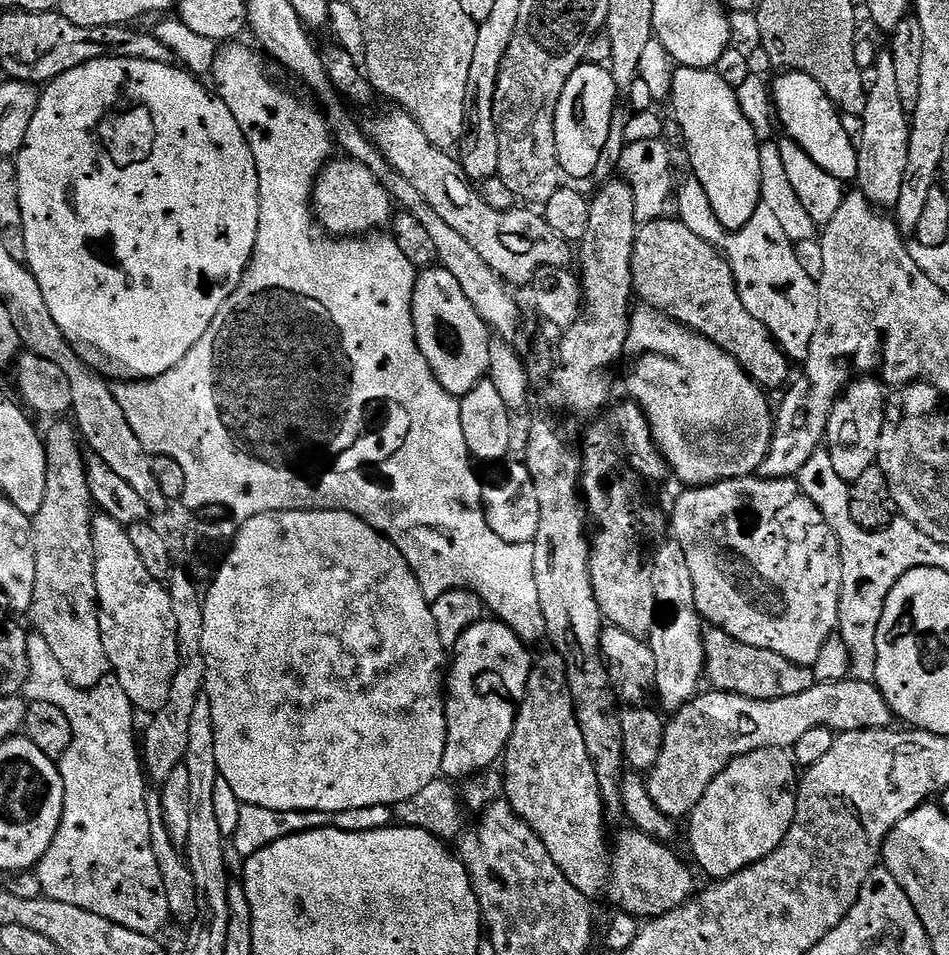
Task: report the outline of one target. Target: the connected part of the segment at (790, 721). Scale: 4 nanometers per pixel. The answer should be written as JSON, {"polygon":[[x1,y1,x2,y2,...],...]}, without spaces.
{"polygon":[[849,678,838,682,816,683,803,694,790,698,755,700,738,694,708,690,698,694,665,723,662,754,647,773,648,793,669,818,687,817,702,802,710,782,739,756,763,748,790,750,814,726,826,726,834,733,871,728,891,728,892,707,870,680]]}

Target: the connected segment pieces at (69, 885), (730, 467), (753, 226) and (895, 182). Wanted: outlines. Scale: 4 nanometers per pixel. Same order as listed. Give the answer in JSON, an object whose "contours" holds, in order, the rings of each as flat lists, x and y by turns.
{"contours":[[[35,632,29,633,27,640,28,656,28,676,24,684,23,695,27,701,51,702,63,710,66,718,70,718,70,730,72,731,72,741,70,750,58,762,60,773,62,774,62,786,64,787,64,809,62,810,62,822,58,826,58,834,54,834,54,842,50,842,50,850,40,859,34,871,36,877,42,882,44,895,54,898,54,902,67,902,69,906,79,906,82,910,90,910,90,914,99,914,102,918,110,918,110,922,118,922,118,926,126,926,126,930,134,930,138,934,159,937,160,931,170,923,170,913,167,906,166,890,163,889,163,880,159,872,158,862,155,861,154,849,151,845,150,819,147,814,147,796,150,788,146,783,146,771,142,763,142,752,138,747,138,728,136,732,136,709,130,702,129,695,118,682,114,674,104,676,102,682,94,687,76,687,67,678,62,666,59,665,58,658,54,657,50,646,46,643,46,638]],[[640,306,631,313,628,322,628,337,626,338,626,346,624,347,624,355,626,357,626,368,628,364,628,392,633,401,639,404,644,412,644,416,648,420,648,425,652,431,652,437,656,443,656,447,660,449,660,453,667,461,671,475,677,476,688,488,701,488,707,484,717,484,723,480,733,480,734,478,742,478,743,476,757,475,762,466,762,462,766,458,766,454,772,445,772,432,774,429,774,404,768,401,769,393,761,388,755,378,740,365,729,352,719,347,712,340,701,336,699,332,694,332,687,328,684,324,679,324,677,320,670,319,664,313,656,311,655,308]],[[695,182,680,186,681,184,674,200,674,208,676,206,680,211,677,212,678,219,690,226,690,230,694,230,698,238,722,249,722,255,736,279,744,307,775,336,789,361,807,360,810,342,814,342,814,330,818,330,820,285,802,270,796,244,786,238,786,230,782,230,777,216,769,208,762,206,754,214,754,218,746,222,746,226,726,235,718,218,714,218,714,210,710,210,710,198,706,198,706,190,702,190,702,186]],[[884,50,876,60,876,81,873,84,871,81,868,88,868,101,863,120,865,130,862,146,858,150,858,174,855,183,864,197,877,208,895,209,898,194,902,194,902,177,906,175,910,116,905,112,902,98,898,95,898,81,894,75,894,58,891,51]]]}

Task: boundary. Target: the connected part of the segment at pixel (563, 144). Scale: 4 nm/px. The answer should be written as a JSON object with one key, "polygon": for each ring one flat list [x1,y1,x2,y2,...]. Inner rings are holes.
{"polygon":[[582,63,570,74,566,90,558,102,554,118,554,134,560,171,569,181,580,182,595,177,598,158,602,158,602,146,610,138,611,115,618,103,618,91,614,78,607,67,599,64]]}

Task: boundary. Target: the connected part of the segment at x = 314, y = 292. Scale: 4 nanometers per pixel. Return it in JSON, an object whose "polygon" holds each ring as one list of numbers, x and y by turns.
{"polygon":[[228,42,228,43,225,43,225,44,224,44,224,45,223,45,223,47,221,47,221,48,220,48,220,49,219,49,219,51,217,51,217,54,216,54,216,61,215,61,215,62,214,62,214,64,213,64,213,68,212,68,212,70,211,70,211,73,210,73,210,80,212,80,212,84,213,84,213,85,212,85,212,84,211,84,211,87,212,87,212,88,213,88,213,89,214,89,214,92,215,92,215,88,214,88,214,87,216,87,216,92,217,92,217,94,218,94,218,95,220,95,220,97,218,97,218,100,219,100,219,103,222,103,222,104,224,104,224,105,226,105,226,107,228,107,228,109,229,109,229,110,230,110,230,114,231,114,231,115,232,115,232,117,233,117,233,118,234,118,234,119,236,119,236,121,237,121,237,122,238,122,238,126,239,126,239,127,240,127,240,129,241,129,241,130,242,130,242,134,243,134,243,135,244,135,244,137,245,137,245,138,246,138,246,142,247,142,247,143,248,143,248,145,249,145,249,146,250,146,250,150,251,150,251,151,252,151,252,157,253,157,253,158,254,158,254,162,255,162,255,163,256,163,256,173,257,173,257,174,258,174,258,194,259,194,259,195,260,195,260,202,259,202,259,204,257,204,257,205,256,205,256,209,257,209,257,210,258,210,258,238,257,238,257,239,256,239,256,241,255,241,255,242,254,242,254,250,253,250,253,251,252,251,252,252,251,252,251,253,252,253,252,257,251,257,251,258,250,258,250,262,249,262,249,263,248,263,248,265,247,265,247,266,246,266,246,270,245,270,245,271,244,271,244,273,243,273,243,274,242,274,242,278,241,278,241,279,240,279,240,281,239,281,239,282,237,282,237,283,236,283,236,285,234,285,234,287,233,287,233,289,232,289,232,293,231,293,231,294,230,294,230,298,226,298,226,302,222,302,222,310,218,310,218,314,214,314,214,322,210,322,210,330,206,330,206,334,202,334,202,338,198,338,198,342,194,342,194,350,190,350,190,354,186,354,186,358,182,358,182,362,181,362,181,363,180,363,180,364,179,364,179,365,178,365,178,366,174,366,174,367,173,367,173,368,171,368,171,369,170,369,170,370,166,370,166,374,162,374,162,375,161,375,161,376,156,376,156,377,155,377,155,378,153,378,153,379,152,379,152,380,129,380,129,381,127,381,127,382,116,382,116,383,113,383,113,384,112,384,112,393,113,393,113,394,114,394,114,398,115,398,115,399,116,399,116,401,117,401,117,402,118,402,118,406,122,406,122,414,126,414,126,422,130,422,130,430,134,430,134,434,138,434,138,442,142,442,142,446,143,446,143,447,144,447,144,449,145,449,145,450,147,450,147,451,148,451,148,452,149,452,149,453,150,453,150,454,151,454,151,455,152,455,152,456,169,456,169,457,170,457,170,458,174,458,174,462,178,462,178,466,182,466,182,474,186,474,186,490,185,490,185,491,184,491,184,494,183,494,183,497,182,497,182,504,185,504,185,506,186,506,186,507,188,507,188,508,192,508,192,509,191,509,191,510,199,510,199,509,201,509,201,508,205,508,205,507,206,507,206,506,222,506,222,507,223,507,223,508,225,508,225,509,226,509,226,511,227,511,227,512,230,512,230,513,232,513,232,515,233,515,233,517,235,517,235,519,236,519,236,520,237,520,237,521,240,521,240,522,243,522,243,521,246,521,246,520,249,520,249,519,250,519,250,518,254,518,254,517,255,517,255,516,261,516,261,515,262,515,262,514,266,514,266,513,267,513,267,512,349,512,349,513,350,513,350,514,354,514,354,515,355,515,355,516,357,516,357,517,358,517,358,518,362,518,362,522,366,522,366,523,367,523,367,524,368,524,368,525,370,525,370,527,371,527,371,528,373,528,373,529,374,529,374,530,378,530,378,531,379,531,379,532,383,532,383,534,384,534,384,536,385,536,385,538,387,538,387,539,388,539,388,541,389,541,389,542,390,542,390,543,392,543,392,545,394,545,394,547,395,547,395,548,396,548,396,549,397,549,397,550,399,550,399,552,400,552,400,553,401,553,401,554,402,554,402,558,406,558,406,562,407,562,407,563,408,563,408,565,409,565,409,566,410,566,410,570,411,570,411,571,412,571,412,572,413,572,413,574,415,574,415,575,416,575,416,577,417,577,417,578,418,578,418,586,422,586,422,594,423,594,423,595,424,595,424,596,425,596,425,598,426,598,426,599,427,599,427,600,428,600,428,601,429,601,429,602,431,602,431,601,433,601,433,600,437,600,437,598,439,598,439,596,441,596,441,595,442,595,442,594,446,594,446,593,447,593,447,592,449,592,449,591,450,591,450,590,454,590,454,589,455,589,455,588,468,588,468,589,469,589,469,590,470,590,470,591,472,591,472,592,477,592,477,594,478,594,478,595,479,595,479,596,480,596,480,598,481,598,481,600,483,600,483,601,484,601,484,603,485,603,485,605,486,605,486,608,487,608,487,611,488,611,488,612,489,612,489,613,491,613,491,615,492,615,492,616,493,616,493,617,495,617,495,619,498,619,498,620,501,620,501,621,502,621,502,623,503,623,503,624,505,624,505,625,506,625,506,626,510,626,510,630,514,630,514,634,518,634,518,638,519,638,519,639,520,639,520,640,522,640,522,641,524,641,524,643,525,643,525,644,527,644,527,645,529,645,529,646,532,646,532,645,535,645,535,644,534,644,534,642,535,642,535,640,538,640,538,639,540,639,540,638,541,638,541,640,542,640,542,639,543,639,543,638,544,638,544,637,545,637,545,634,546,634,546,633,545,633,545,631,544,631,544,619,543,619,543,618,542,618,542,605,540,605,540,604,539,604,539,603,538,603,538,589,537,589,537,588,536,588,536,585,535,585,535,583,534,583,534,550,533,550,533,549,532,549,532,546,531,546,531,544,511,544,511,543,510,543,510,542,506,542,506,541,505,541,505,540,501,540,501,539,500,539,500,538,498,538,498,534,494,534,494,530,490,530,490,526,489,526,489,525,488,525,488,523,487,523,487,522,486,522,486,518,485,518,485,517,484,517,484,484,483,484,483,483,482,483,482,480,479,480,479,478,478,478,478,477,476,477,476,472,475,472,475,470,474,470,474,469,472,469,472,467,474,467,474,461,473,461,473,459,472,459,472,456,471,456,471,454,470,454,470,453,469,453,469,452,468,452,468,447,467,447,467,446,466,446,466,437,465,437,465,435,463,435,463,434,462,434,462,414,461,414,461,413,460,413,460,402,459,402,459,399,457,399,457,397,455,397,455,396,452,396,452,395,450,395,450,394,449,394,449,392,447,392,447,390,446,390,446,389,445,389,445,388,443,388,443,387,442,387,442,386,441,386,441,384,440,384,440,383,439,383,439,381,437,381,437,380,436,380,436,375,435,375,435,374,434,374,434,370,433,370,433,369,432,369,432,367,430,367,430,366,429,366,429,364,428,364,428,363,427,363,427,362,426,362,426,358,422,358,422,350,418,350,418,342,417,342,417,341,416,341,416,331,415,331,415,330,414,330,414,318,413,318,413,317,412,317,412,295,413,295,413,294,414,294,414,286,415,286,415,285,416,285,416,278,417,278,417,275,418,275,418,269,417,269,417,268,415,268,415,267,414,267,414,266,413,266,413,264,412,264,412,263,411,263,411,262,410,262,410,258,406,258,406,254,402,254,402,250,398,250,398,242,397,242,397,241,396,241,396,239,395,239,395,238,393,238,393,237,392,237,392,236,391,236,391,235,388,235,388,234,385,234,385,236,380,236,380,235,384,235,384,234,365,234,365,235,363,235,363,236,361,236,361,237,359,237,359,238,333,238,333,237,332,237,332,236,331,236,331,235,328,235,328,234,325,234,325,233,324,233,324,232,323,232,323,231,321,231,321,229,320,229,320,228,319,228,319,227,318,227,318,224,317,224,317,221,316,221,316,220,315,220,315,219,314,219,314,213,313,213,313,210,312,210,312,189,313,189,313,187,314,187,314,185,315,185,315,182,316,182,316,177,317,177,317,176,319,176,319,175,320,175,320,169,321,169,321,167,322,167,322,162,324,162,324,161,327,161,327,160,328,160,328,159,329,159,329,157,331,157,331,156,332,156,332,155,333,155,333,153,332,153,332,154,331,154,331,152,334,152,334,141,333,141,333,138,332,138,332,133,331,133,331,132,329,132,329,130,328,130,328,122,327,122,327,119,325,119,325,117,324,117,324,116,323,116,323,115,321,115,321,113,320,113,320,112,319,112,319,111,317,111,317,109,316,109,316,112,317,112,317,113,316,113,316,112,315,112,315,110,314,110,314,109,312,109,312,108,311,108,311,106,310,106,310,105,308,105,308,104,303,104,303,102,302,102,302,101,300,101,300,100,299,100,299,98,298,98,298,97,296,97,296,96,295,96,295,94,294,94,294,93,292,93,292,92,287,92,287,90,286,90,286,89,284,89,284,88,279,88,279,86,278,86,278,85,276,85,276,84,275,84,275,82,274,82,274,81,272,81,272,80,271,80,271,78,270,78,270,77,268,77,268,76,267,76,267,74,266,74,266,73,264,73,264,60,265,60,265,57,264,57,264,56,263,56,263,55,261,55,261,53,260,53,260,52,259,52,259,51,257,51,257,49,256,49,256,48,255,48,255,47,252,47,252,48,253,48,253,49,252,49,252,48,247,48,247,46,246,46,246,45,244,45,244,44,240,44,240,43,244,43,244,42]]}

